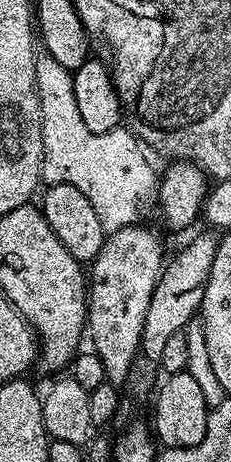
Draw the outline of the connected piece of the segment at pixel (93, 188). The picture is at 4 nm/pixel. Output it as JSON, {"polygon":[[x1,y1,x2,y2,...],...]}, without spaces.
{"polygon":[[48,56,35,57,36,64,36,90,38,99,40,100,40,116,42,117,42,182,46,186,55,186,56,184,72,184,76,188,80,188,80,192,84,192,84,196,88,196,88,201,92,203,92,209,96,211,96,216,100,216,100,224,106,229,107,235,115,234,120,228,135,225,139,221,141,214,146,214,156,202,156,191,160,185,159,179,154,178,154,170,150,167,150,162,146,159,147,151,141,142,130,133,129,129,119,128,109,130,103,134,96,132,88,132,88,128,84,126,84,120,80,118,80,107,76,104,76,92,74,91,74,76,71,71,66,70,60,64,56,64,56,60,52,60]]}

